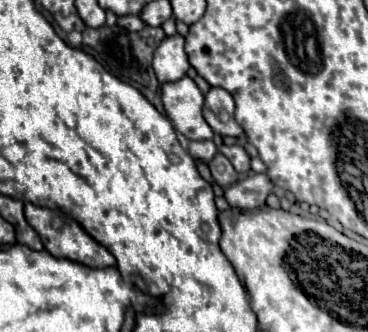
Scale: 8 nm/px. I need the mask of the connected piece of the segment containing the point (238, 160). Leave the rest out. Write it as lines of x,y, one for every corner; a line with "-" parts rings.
222,146
220,152
232,162
238,174
248,174
250,172
250,158
242,146

